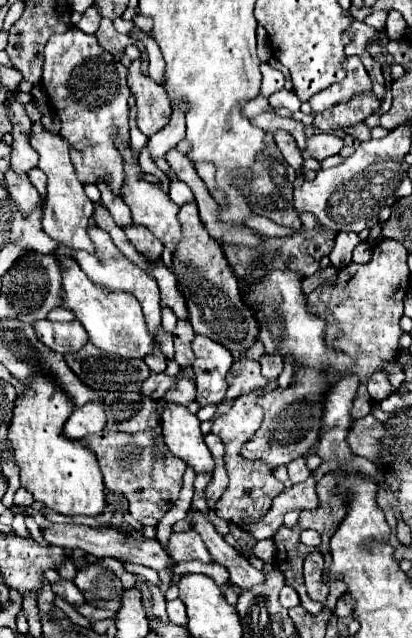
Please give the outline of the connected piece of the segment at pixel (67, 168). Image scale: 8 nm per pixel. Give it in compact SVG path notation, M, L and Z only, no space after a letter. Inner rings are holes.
M40 121L32 123L30 127L30 145L36 149L40 155L38 167L46 173L48 177L48 193L46 193L46 209L44 209L44 219L42 227L44 231L58 241L58 251L66 257L70 257L72 249L84 249L84 251L94 251L94 245L86 233L88 229L88 219L94 213L94 203L86 197L82 183L76 177L74 165L70 161L70 147L64 137L58 133L48 131Z

